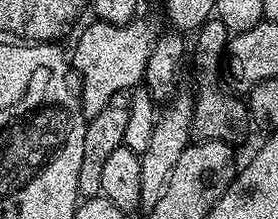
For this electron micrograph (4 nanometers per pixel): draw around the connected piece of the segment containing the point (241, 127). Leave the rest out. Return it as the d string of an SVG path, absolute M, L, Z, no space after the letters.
M210 17L197 28L195 38L197 44L191 47L191 63L197 70L197 91L193 101L193 134L198 140L214 139L230 145L238 145L245 139L245 134L251 128L249 109L244 98L236 99L231 92L225 91L221 84L223 71L223 52L231 33L221 23L220 19Z

